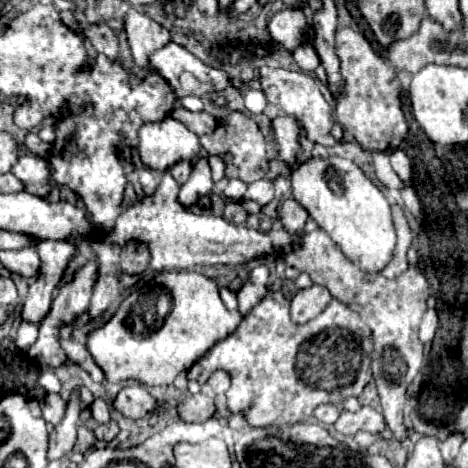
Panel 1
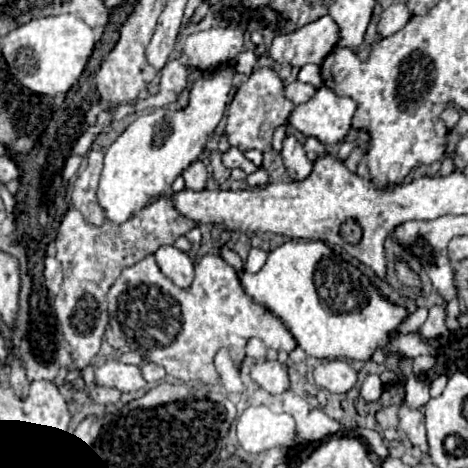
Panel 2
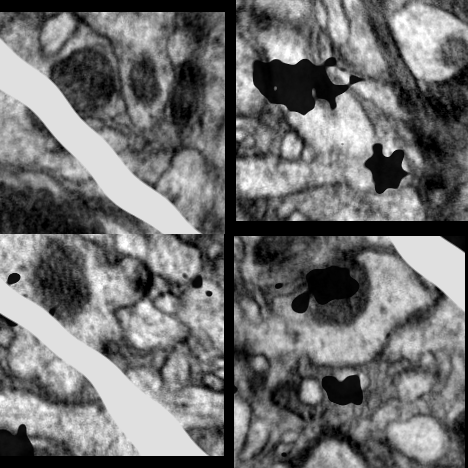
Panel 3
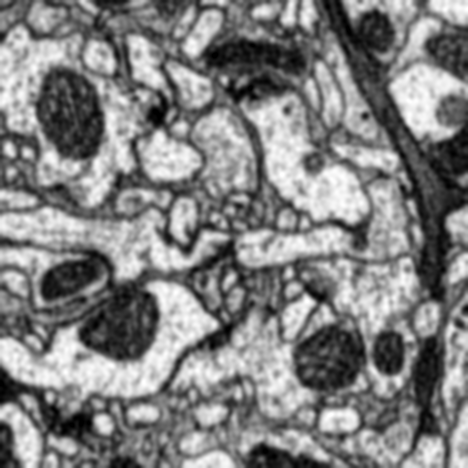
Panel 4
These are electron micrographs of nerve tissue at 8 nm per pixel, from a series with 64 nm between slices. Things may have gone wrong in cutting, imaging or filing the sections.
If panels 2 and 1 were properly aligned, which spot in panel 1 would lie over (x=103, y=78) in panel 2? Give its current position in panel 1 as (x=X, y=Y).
(x=393, y=123)

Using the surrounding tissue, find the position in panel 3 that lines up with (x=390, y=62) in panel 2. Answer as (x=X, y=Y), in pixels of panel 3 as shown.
(x=84, y=265)

